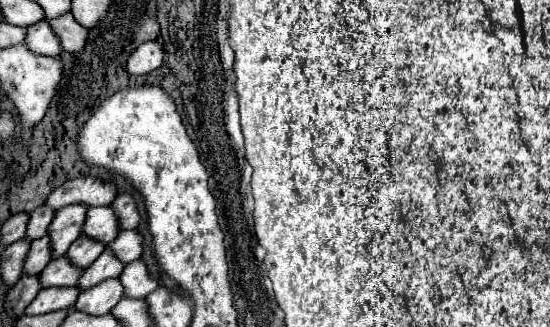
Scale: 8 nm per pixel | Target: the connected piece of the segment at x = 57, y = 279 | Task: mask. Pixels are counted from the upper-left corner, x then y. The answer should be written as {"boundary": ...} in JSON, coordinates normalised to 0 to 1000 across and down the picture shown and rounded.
{"boundary":[[[113,780],[105,792],[95,792],[84,823],[73,835],[76,853],[76,878],[127,878],[127,872],[142,872],[142,853],[149,841],[153,823],[135,817],[135,804]]]}

